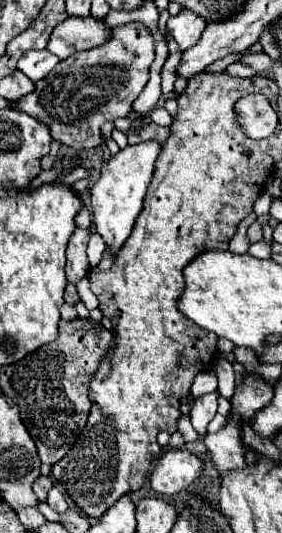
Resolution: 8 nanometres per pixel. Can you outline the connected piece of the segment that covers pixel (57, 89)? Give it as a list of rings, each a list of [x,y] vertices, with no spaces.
[[[138,21],[114,27],[112,39],[108,43],[94,47],[90,51],[76,53],[76,55],[60,61],[52,69],[52,77],[44,77],[40,83],[36,83],[36,93],[28,93],[28,97],[24,97],[24,101],[18,101],[18,109],[26,111],[28,115],[36,117],[38,121],[44,121],[50,127],[52,137],[56,141],[60,141],[62,145],[68,145],[76,151],[98,147],[102,143],[100,127],[106,121],[114,121],[118,117],[128,115],[134,99],[140,95],[140,91],[144,89],[144,85],[148,81],[148,71],[150,71],[152,61],[154,61],[154,37],[148,27],[144,27]]]

